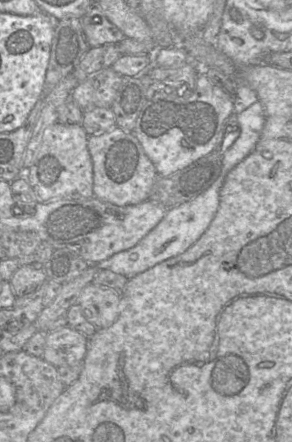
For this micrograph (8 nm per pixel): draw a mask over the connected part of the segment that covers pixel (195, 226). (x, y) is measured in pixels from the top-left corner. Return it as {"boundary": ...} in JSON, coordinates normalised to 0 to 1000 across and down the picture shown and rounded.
{"boundary":[[[750,403],[723,423],[664,450],[575,471],[562,493],[462,557],[401,570],[329,600],[342,609],[370,609],[442,631],[640,566],[723,507],[750,468],[764,407],[767,403]]]}

